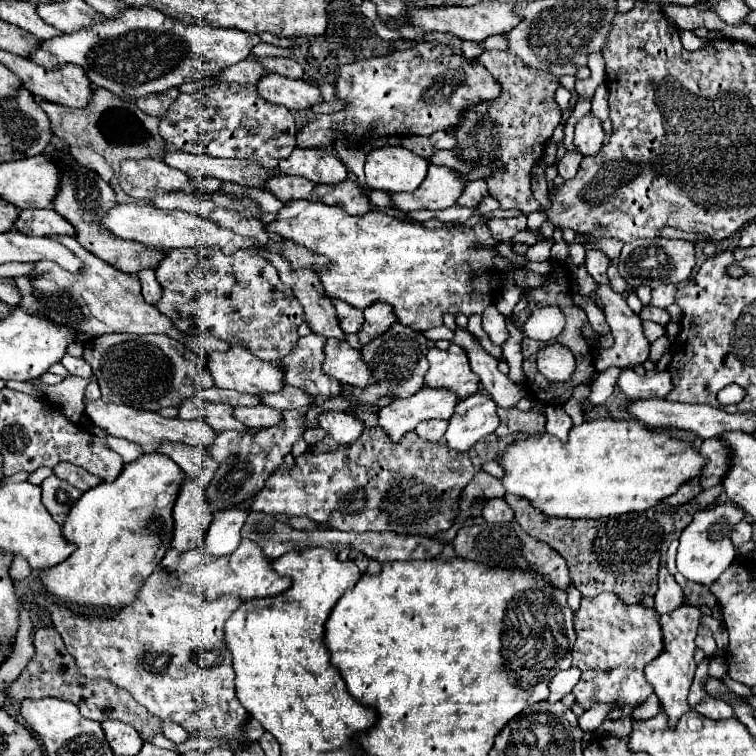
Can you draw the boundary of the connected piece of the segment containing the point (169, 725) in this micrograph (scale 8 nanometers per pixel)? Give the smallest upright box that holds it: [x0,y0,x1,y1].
[162,722,190,744]

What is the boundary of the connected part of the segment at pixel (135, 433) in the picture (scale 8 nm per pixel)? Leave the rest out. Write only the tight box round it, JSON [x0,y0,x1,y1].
[84,400,216,450]

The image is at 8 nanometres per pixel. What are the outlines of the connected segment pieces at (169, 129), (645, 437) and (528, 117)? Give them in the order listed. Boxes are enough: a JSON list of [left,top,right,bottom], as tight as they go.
[[158,84,296,170],[498,418,704,518],[454,50,560,214]]

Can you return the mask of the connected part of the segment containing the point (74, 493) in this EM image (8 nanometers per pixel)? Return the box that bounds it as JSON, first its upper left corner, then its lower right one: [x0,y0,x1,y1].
[40,474,82,524]

